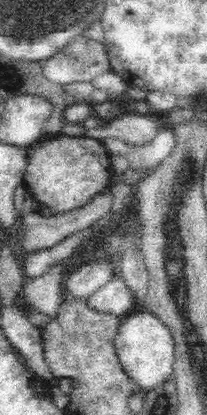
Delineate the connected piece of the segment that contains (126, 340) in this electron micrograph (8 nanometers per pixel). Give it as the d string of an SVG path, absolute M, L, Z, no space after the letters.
M137 308L134 312L130 312L127 319L118 327L114 344L123 369L138 383L142 394L157 382L162 382L172 371L174 350L172 335L163 321L149 310Z

